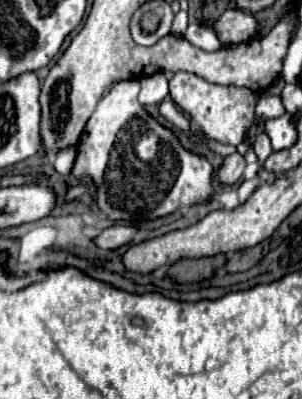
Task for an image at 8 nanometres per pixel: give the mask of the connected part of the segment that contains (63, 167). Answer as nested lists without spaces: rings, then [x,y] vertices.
[[[69,146],[69,148],[59,150],[57,160],[55,160],[55,170],[59,174],[63,174],[63,176],[69,176],[69,172],[73,168],[73,162],[75,162],[75,156],[77,156],[77,148],[75,146]]]

